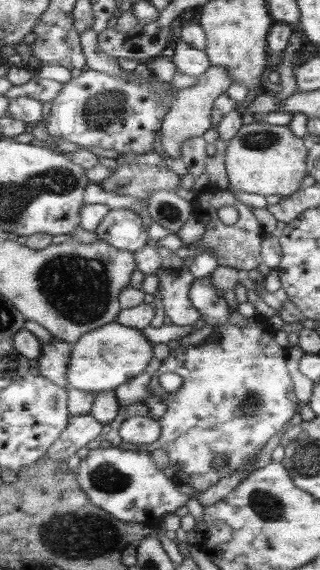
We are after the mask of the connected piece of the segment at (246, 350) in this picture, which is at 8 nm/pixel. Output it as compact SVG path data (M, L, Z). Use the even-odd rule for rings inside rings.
M210 276L195 278L189 288L188 298L193 308L201 314L202 322L211 325L218 338L216 340L207 338L197 345L179 344L161 362L159 369L152 375L150 392L162 399L167 407L165 414L161 417L153 416L144 401L135 405L122 406L118 416L110 424L104 426L101 436L123 449L137 449L143 453L151 453L157 449L167 452L168 465L173 469L177 483L189 485L201 493L235 468L240 468L253 458L253 455L257 455L267 443L267 439L273 437L291 419L297 409L297 399L293 394L291 378L285 368L286 351L272 338L272 332L276 328L274 321L256 315L253 318L243 319L237 311L229 311L227 303L222 298L222 292L213 285ZM163 373L176 373L181 377L181 385L176 392L167 392L161 387L159 377ZM137 415L150 417L161 425L162 434L155 443L131 443L121 437L119 431L121 424L126 419ZM215 456L223 456L226 461L222 468L215 469L215 466L212 466Z

